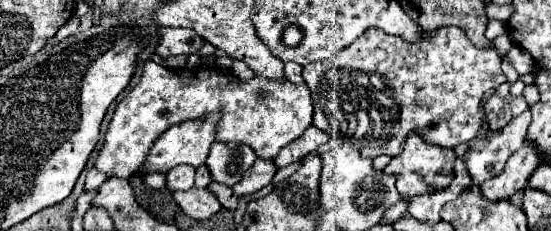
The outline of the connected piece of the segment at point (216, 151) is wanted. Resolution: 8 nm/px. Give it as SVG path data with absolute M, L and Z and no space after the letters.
M214 143L210 147L206 167L212 173L212 179L222 185L236 185L244 171L252 167L256 161L256 153L248 145L240 143Z

